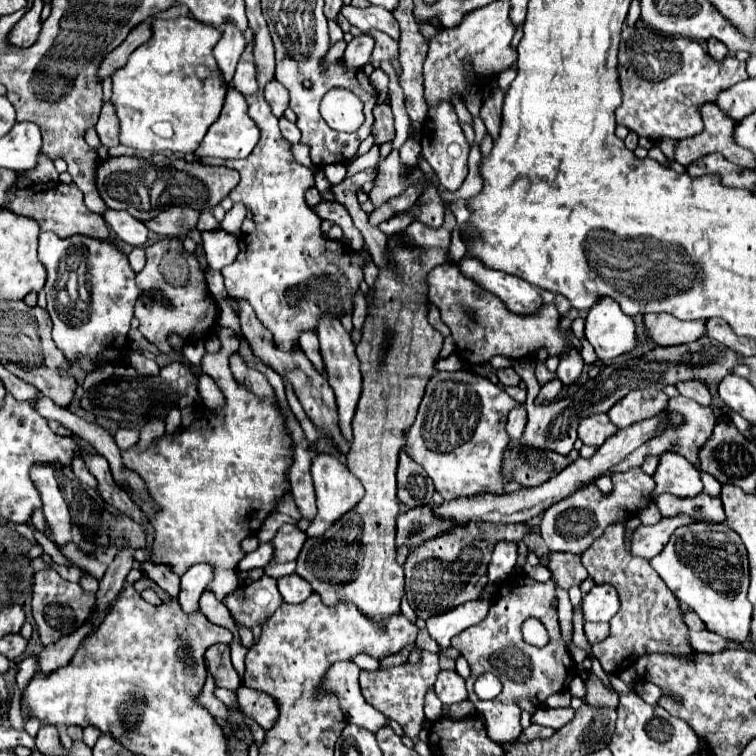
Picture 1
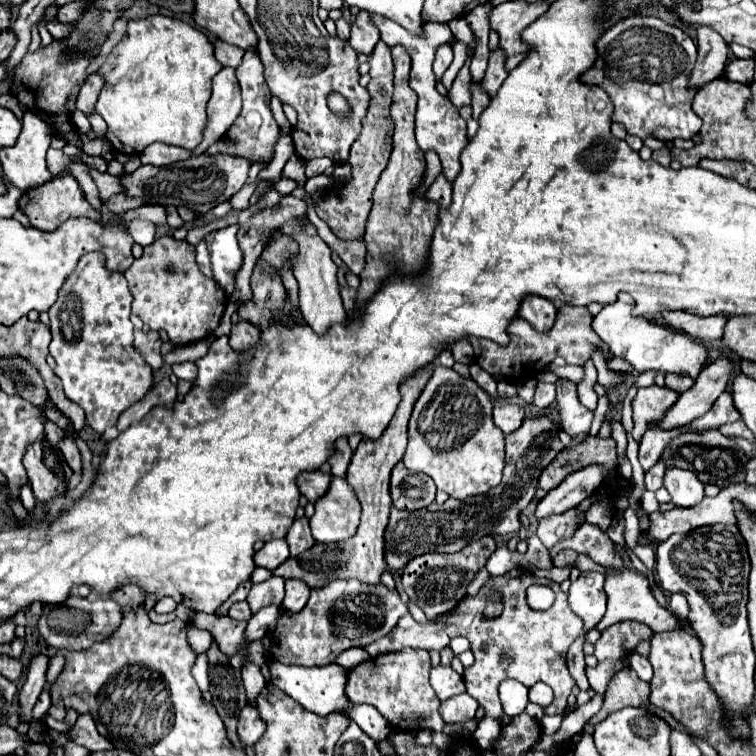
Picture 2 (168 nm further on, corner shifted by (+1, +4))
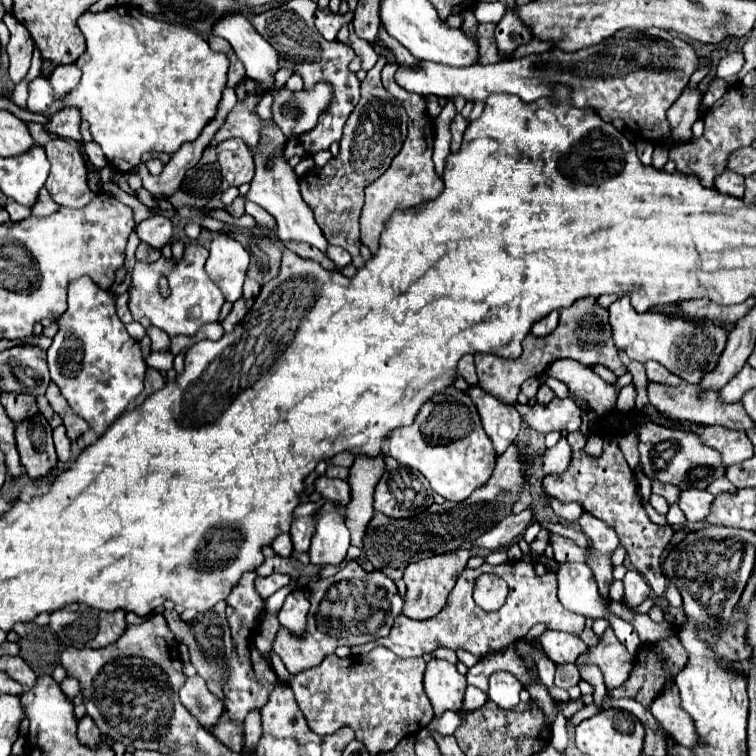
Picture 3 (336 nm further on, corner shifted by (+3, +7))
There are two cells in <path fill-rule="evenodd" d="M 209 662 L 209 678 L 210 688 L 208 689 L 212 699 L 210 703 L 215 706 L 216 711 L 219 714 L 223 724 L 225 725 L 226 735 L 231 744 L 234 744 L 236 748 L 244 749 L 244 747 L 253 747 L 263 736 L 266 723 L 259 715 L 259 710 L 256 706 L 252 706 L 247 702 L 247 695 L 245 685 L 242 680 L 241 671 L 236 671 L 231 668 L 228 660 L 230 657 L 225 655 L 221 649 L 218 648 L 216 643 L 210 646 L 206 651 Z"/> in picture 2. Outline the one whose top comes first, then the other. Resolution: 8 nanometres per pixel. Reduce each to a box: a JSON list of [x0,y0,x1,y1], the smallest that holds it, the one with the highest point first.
[[206,643,248,749],[237,704,266,747]]

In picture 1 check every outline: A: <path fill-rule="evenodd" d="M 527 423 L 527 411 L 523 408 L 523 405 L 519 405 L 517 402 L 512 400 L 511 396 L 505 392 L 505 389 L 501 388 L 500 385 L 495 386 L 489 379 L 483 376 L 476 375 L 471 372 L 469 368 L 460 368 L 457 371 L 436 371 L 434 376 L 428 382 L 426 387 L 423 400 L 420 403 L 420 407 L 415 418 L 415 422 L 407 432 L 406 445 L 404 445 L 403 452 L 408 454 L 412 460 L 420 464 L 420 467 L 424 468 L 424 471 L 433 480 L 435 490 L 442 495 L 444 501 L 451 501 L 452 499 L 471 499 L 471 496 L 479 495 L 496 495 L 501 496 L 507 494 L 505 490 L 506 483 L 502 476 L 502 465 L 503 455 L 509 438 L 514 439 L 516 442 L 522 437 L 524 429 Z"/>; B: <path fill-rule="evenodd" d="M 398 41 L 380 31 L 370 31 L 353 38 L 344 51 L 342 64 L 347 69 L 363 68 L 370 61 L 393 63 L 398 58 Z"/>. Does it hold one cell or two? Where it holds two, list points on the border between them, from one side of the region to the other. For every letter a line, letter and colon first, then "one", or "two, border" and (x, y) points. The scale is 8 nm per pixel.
A: two, border (519, 405), (512, 407), (507, 412), (504, 421), (505, 430), (509, 437)
B: two, border (367, 33), (374, 40), (370, 56), (371, 60)

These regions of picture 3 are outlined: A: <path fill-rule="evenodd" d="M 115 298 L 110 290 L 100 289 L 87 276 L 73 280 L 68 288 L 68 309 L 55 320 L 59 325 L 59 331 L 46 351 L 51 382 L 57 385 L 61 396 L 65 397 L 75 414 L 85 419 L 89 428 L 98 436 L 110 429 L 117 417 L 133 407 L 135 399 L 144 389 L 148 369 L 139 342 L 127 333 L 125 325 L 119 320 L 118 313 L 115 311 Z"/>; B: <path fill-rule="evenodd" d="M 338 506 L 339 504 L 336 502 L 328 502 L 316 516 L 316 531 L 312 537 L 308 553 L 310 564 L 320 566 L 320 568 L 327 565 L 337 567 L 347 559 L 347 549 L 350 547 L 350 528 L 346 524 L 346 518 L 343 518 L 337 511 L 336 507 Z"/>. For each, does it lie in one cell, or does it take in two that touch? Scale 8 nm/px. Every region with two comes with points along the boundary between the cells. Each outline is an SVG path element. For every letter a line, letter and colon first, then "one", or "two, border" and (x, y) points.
A: one
B: one

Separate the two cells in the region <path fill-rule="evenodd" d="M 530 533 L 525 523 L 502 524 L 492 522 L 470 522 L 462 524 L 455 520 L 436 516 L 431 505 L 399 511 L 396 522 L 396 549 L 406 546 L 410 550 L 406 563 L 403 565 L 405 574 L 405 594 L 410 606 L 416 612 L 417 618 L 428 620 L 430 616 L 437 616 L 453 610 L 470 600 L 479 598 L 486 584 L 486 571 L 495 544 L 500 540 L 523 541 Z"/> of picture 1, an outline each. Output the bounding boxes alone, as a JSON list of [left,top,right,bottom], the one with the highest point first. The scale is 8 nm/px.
[[395,505,461,551],[403,522,529,620]]

